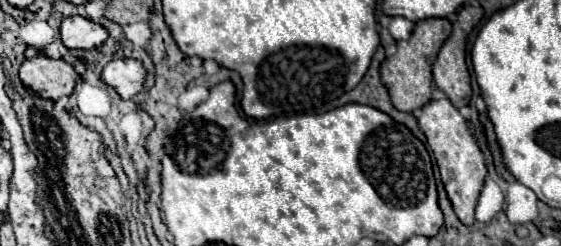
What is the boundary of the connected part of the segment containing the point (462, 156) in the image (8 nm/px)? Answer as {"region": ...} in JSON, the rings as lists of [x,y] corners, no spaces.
{"region":[[[447,98],[431,100],[429,104],[425,104],[421,108],[421,116],[417,118],[417,122],[419,122],[419,128],[423,130],[433,154],[435,154],[443,186],[447,190],[447,196],[453,204],[457,218],[465,226],[471,226],[475,222],[473,212],[475,212],[475,204],[477,204],[485,174],[487,174],[485,160],[483,160],[479,146],[475,144],[475,138],[471,136],[469,128],[465,126],[463,116],[457,112],[457,108]]]}

